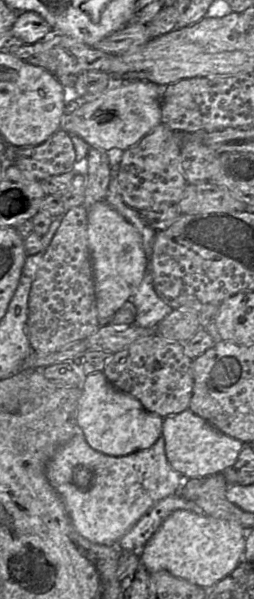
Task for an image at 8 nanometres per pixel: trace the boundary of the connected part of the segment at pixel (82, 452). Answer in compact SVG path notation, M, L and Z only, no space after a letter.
M80 431L56 451L48 461L45 471L49 483L63 500L77 532L89 541L102 545L116 545L120 538L158 501L180 492L186 479L189 479L169 465L162 435L148 449L114 457L92 449Z

